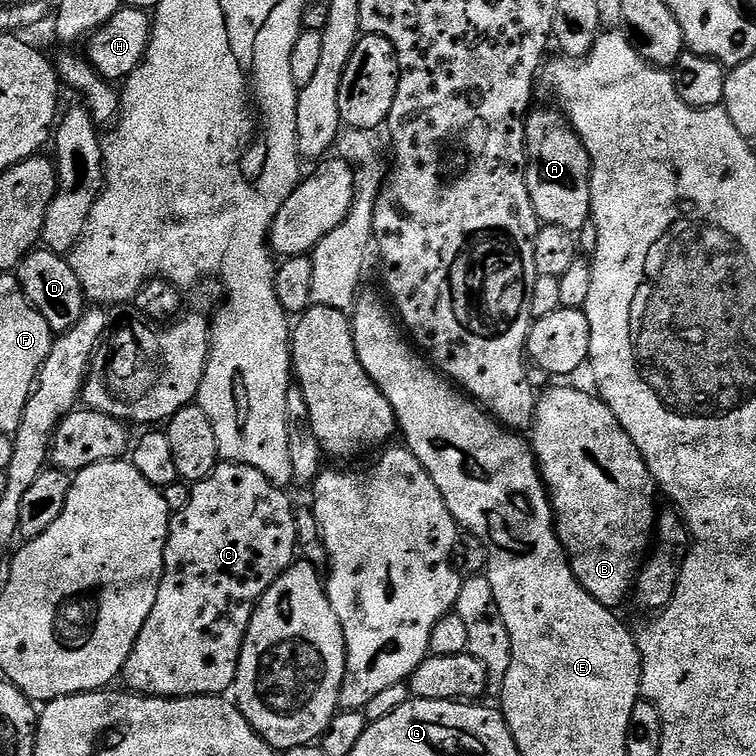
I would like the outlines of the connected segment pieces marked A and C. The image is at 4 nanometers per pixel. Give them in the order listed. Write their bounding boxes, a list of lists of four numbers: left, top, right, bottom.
[[524,108,592,234],[122,462,298,696]]

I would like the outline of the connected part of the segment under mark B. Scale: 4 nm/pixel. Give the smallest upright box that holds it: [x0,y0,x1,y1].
[530,387,658,610]

